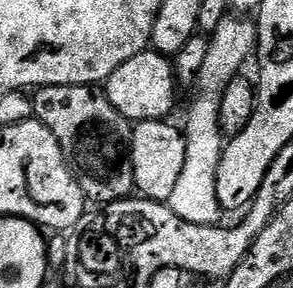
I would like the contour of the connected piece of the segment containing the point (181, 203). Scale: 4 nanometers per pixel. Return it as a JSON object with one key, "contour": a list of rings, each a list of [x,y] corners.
{"contour":[[[229,17],[218,25],[218,29],[210,35],[210,54],[202,64],[202,73],[198,77],[198,88],[201,95],[192,103],[188,111],[188,124],[182,130],[186,141],[186,165],[182,165],[182,173],[178,173],[178,185],[174,185],[174,193],[170,193],[168,206],[182,221],[190,221],[194,225],[216,225],[221,222],[222,212],[218,205],[216,178],[218,177],[218,161],[224,152],[225,135],[219,127],[220,96],[232,78],[244,71],[244,62],[256,50],[256,25],[248,17]]]}

